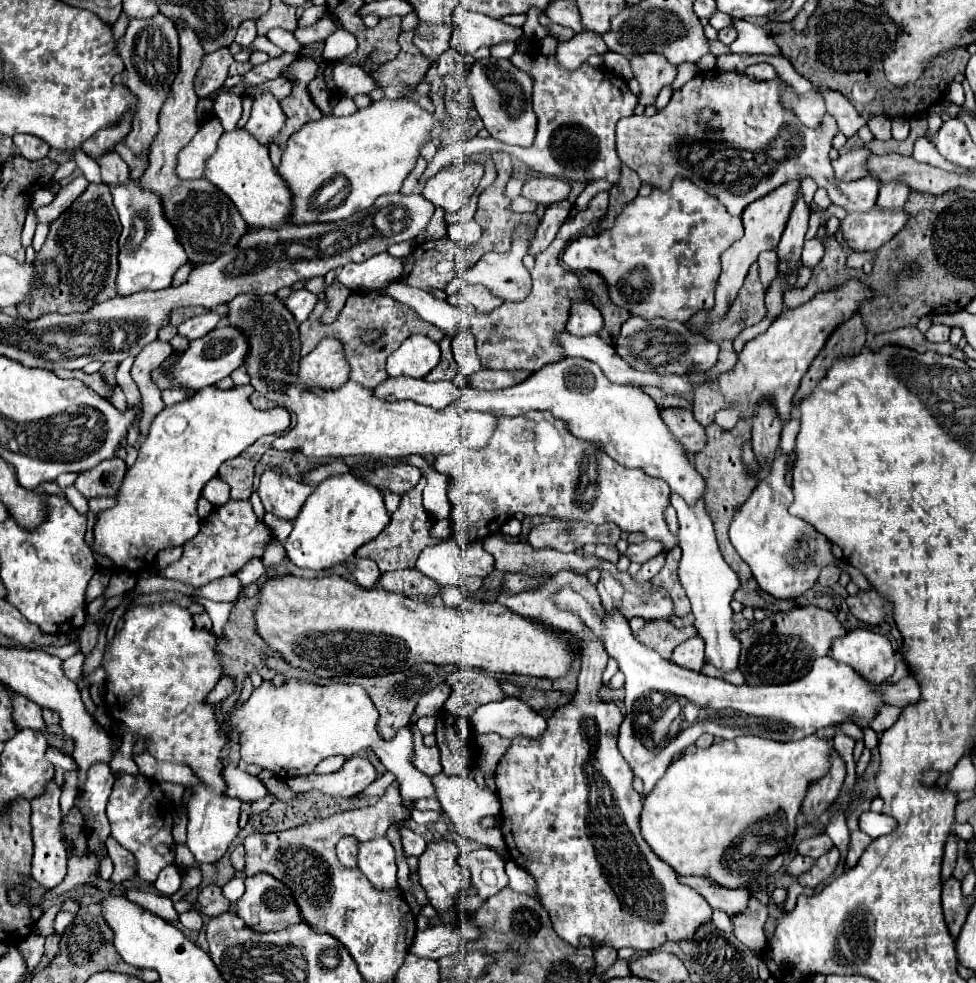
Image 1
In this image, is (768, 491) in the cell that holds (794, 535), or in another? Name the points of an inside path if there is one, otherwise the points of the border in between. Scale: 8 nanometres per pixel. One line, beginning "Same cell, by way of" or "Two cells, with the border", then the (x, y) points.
Same cell, by way of (770, 507)

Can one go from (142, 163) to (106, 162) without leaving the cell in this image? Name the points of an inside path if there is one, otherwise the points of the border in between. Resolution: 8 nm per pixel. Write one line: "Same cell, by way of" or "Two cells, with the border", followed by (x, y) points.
Two cells, with the border (115, 150), (126, 161), (126, 164), (130, 169), (131, 181)

